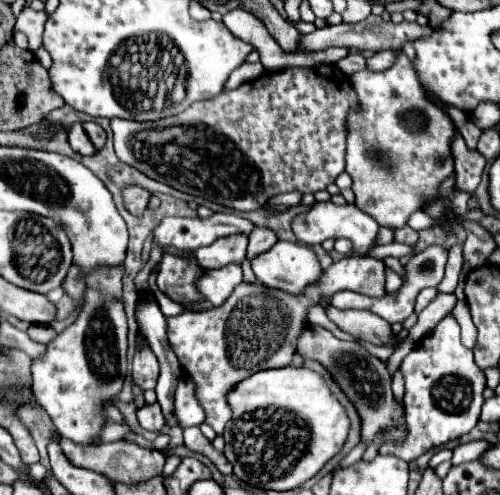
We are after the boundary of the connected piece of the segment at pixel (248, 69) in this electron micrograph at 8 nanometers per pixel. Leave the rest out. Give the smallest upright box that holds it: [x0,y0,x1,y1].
[225,61,263,91]

